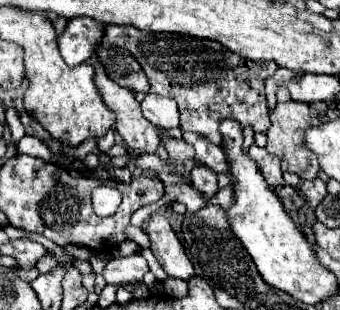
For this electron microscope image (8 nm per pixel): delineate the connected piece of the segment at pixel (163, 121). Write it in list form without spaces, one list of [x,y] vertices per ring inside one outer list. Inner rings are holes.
[[[146,93],[146,99],[140,103],[144,117],[164,129],[172,129],[178,125],[178,107],[170,97],[160,97],[154,93]]]

